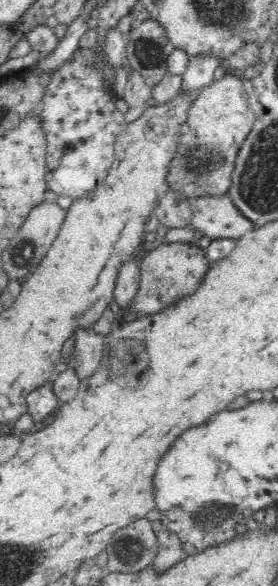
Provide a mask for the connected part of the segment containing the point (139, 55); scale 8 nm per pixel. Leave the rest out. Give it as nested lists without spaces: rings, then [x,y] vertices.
[[[158,21],[139,22],[126,37],[127,57],[148,86],[156,86],[168,71],[167,59],[174,47]]]

